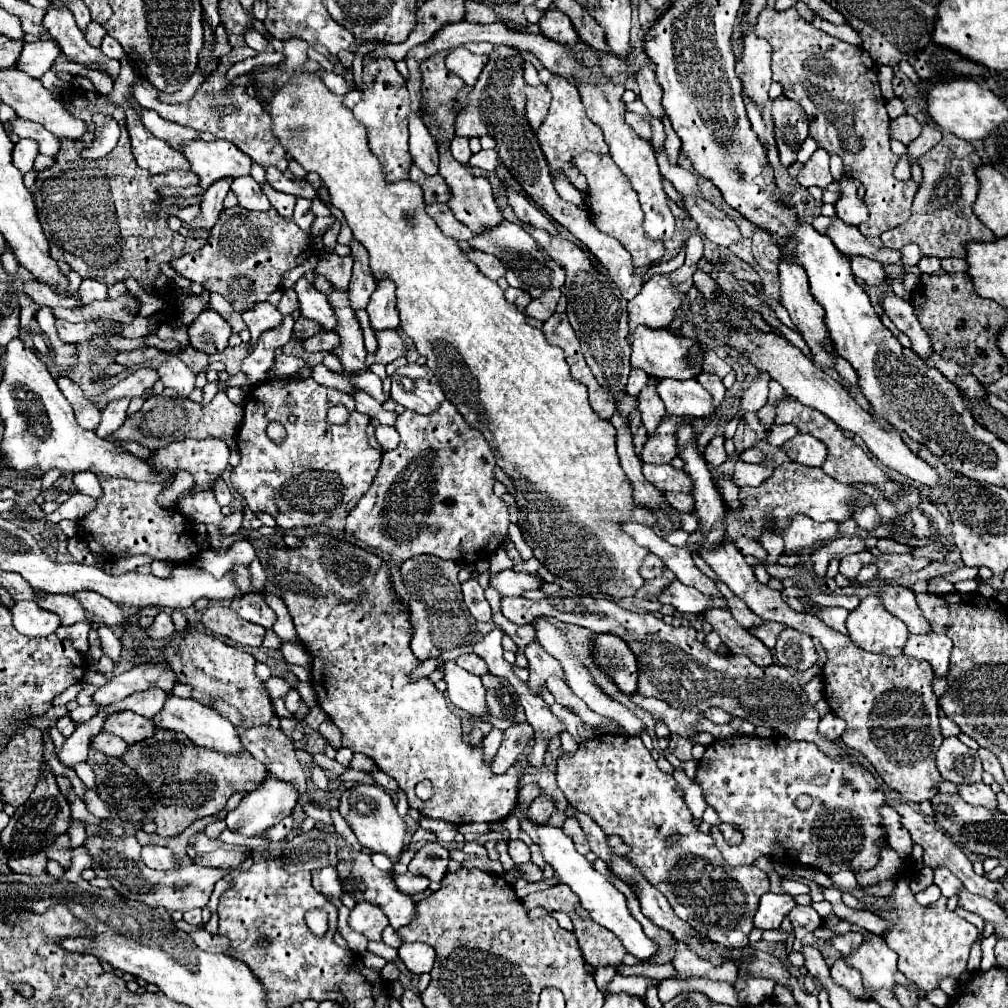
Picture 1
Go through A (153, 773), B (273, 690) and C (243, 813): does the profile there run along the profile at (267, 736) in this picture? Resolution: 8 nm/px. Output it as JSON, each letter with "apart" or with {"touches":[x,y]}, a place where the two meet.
{"A":{"touches":[255,758]},"B":"apart","C":{"touches":[286,781]}}

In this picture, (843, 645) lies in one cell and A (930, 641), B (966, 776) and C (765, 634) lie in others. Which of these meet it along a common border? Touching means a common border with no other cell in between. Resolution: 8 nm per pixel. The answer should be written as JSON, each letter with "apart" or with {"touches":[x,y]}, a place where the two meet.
{"A":{"touches":[923,660]},"B":{"touches":[936,762]},"C":{"touches":[776,621]}}

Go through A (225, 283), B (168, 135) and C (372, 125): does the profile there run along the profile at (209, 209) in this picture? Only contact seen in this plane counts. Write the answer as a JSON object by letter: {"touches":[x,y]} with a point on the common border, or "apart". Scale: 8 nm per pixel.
{"A":{"touches":[217,219]},"B":"apart","C":"apart"}

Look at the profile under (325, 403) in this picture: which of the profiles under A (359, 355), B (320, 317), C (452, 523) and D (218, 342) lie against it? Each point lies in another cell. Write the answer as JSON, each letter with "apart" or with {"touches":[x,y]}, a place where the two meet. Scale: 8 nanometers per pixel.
{"A":"apart","B":"apart","C":{"touches":[368,488]},"D":"apart"}

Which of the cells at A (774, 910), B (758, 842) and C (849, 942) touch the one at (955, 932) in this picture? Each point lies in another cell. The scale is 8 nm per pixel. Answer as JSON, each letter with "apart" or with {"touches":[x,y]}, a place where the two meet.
{"A":"apart","B":{"touches":[842,870]},"C":"apart"}

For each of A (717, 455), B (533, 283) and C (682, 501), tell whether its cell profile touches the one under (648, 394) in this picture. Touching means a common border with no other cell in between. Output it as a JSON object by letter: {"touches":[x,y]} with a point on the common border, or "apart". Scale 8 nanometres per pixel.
{"A":"apart","B":"apart","C":"apart"}

